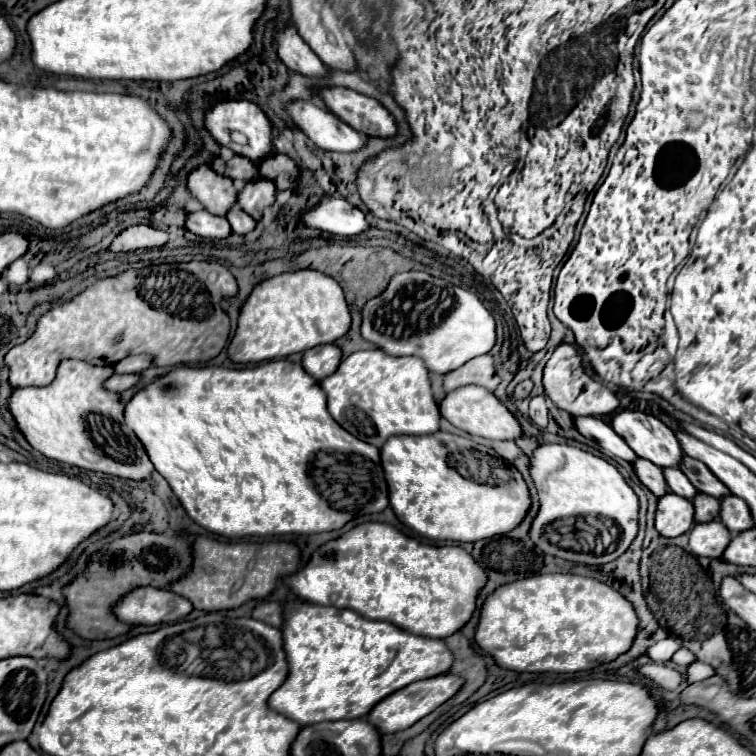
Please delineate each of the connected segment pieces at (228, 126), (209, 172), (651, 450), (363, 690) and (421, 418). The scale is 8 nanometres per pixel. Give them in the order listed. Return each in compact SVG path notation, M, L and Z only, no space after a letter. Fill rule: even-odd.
M224 100L224 102L218 102L214 106L210 106L206 110L206 116L204 116L204 124L206 124L206 130L212 134L212 138L230 148L234 154L240 154L240 156L246 156L250 158L252 162L268 156L274 148L272 148L272 124L270 120L266 118L266 114L252 102L248 100ZM240 134L244 136L244 142L236 140L234 136Z
M202 164L188 174L190 194L216 216L224 216L236 204L236 188L228 176L214 172L210 166Z
M622 410L612 418L612 428L640 458L660 468L678 466L684 456L674 432L652 414Z
M300 600L284 602L284 628L282 628L284 652L288 656L290 674L286 682L270 696L268 706L290 720L296 720L302 726L318 724L326 720L342 720L342 718L356 718L366 714L376 702L386 698L388 694L436 674L446 672L452 666L452 652L442 640L414 636L406 630L396 628L390 622L370 620L360 616L350 608L332 608L332 606L318 606L318 604L304 604ZM352 698L360 700L358 714L352 714Z
M378 348L372 350L360 350L350 354L340 362L336 372L320 382L320 388L326 392L328 398L328 412L334 416L334 420L348 430L352 436L374 444L380 448L390 436L400 436L400 434L434 434L438 430L438 420L440 412L434 402L432 390L430 390L430 380L428 380L428 370L424 362L416 356L388 356Z

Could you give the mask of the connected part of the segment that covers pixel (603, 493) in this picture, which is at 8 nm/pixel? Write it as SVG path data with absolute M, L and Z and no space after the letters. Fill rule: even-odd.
M540 444L530 460L530 476L538 490L540 510L530 526L530 538L544 552L580 564L606 564L622 556L638 532L638 496L626 484L622 474L614 464L606 462L600 456L584 452L568 444ZM576 516L606 516L612 518L620 530L620 544L604 554L594 552L576 552L574 548L546 548L544 546L544 528L554 520L576 518Z

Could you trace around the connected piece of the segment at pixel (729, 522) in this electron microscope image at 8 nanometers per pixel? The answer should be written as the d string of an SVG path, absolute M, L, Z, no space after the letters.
M728 494L724 498L720 498L720 520L726 524L726 528L732 534L744 532L748 528L754 526L752 516L748 512L748 506L744 504L744 500Z

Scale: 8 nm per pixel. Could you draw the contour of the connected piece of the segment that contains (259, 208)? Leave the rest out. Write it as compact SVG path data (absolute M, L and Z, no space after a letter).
M264 178L248 180L244 188L238 194L238 206L248 212L252 218L260 220L264 214L264 208L274 202L276 196L276 186Z

